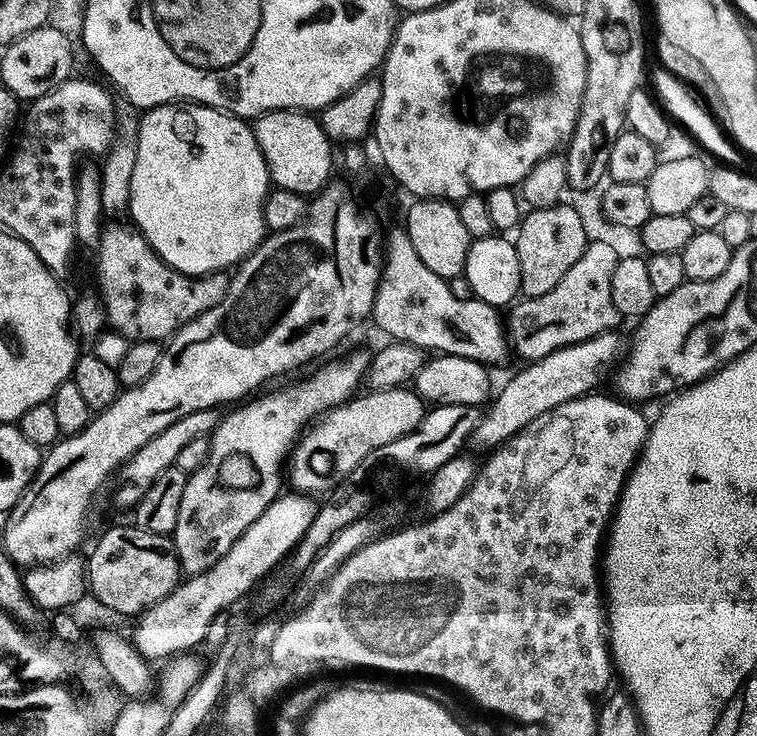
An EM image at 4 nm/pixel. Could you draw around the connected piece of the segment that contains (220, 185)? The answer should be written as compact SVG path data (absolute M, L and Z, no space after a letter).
M173 102L170 104L163 104L161 108L154 108L143 113L144 121L139 121L138 131L136 133L136 150L137 158L134 162L134 176L132 178L132 198L128 202L127 211L132 212L131 223L135 225L138 229L141 236L146 238L146 242L153 248L156 252L158 258L162 262L168 264L169 268L172 268L174 271L182 273L184 276L191 278L203 278L216 273L227 273L229 270L235 269L237 266L244 263L247 260L250 254L254 254L254 250L258 250L258 246L266 238L266 227L264 220L264 208L267 206L267 202L270 197L270 189L273 187L272 177L268 171L268 163L265 162L262 151L259 148L259 144L256 142L255 134L253 132L253 125L247 120L242 120L238 116L229 116L228 113L220 111L219 108L205 108L198 104L189 103L185 106L180 102Z

